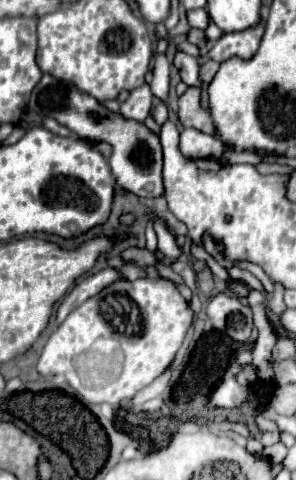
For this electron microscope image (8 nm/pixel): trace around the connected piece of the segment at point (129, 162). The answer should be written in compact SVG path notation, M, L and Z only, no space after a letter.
M44 75L40 83L34 87L28 109L56 119L60 125L68 127L72 133L76 133L80 139L88 141L108 141L112 145L112 157L110 157L110 169L114 179L120 187L126 191L144 197L144 193L150 193L152 197L164 195L162 185L162 147L158 135L150 133L144 123L128 121L122 115L110 113L104 105L100 105L94 97L80 93L74 85L68 87L68 83L54 79L52 75Z

